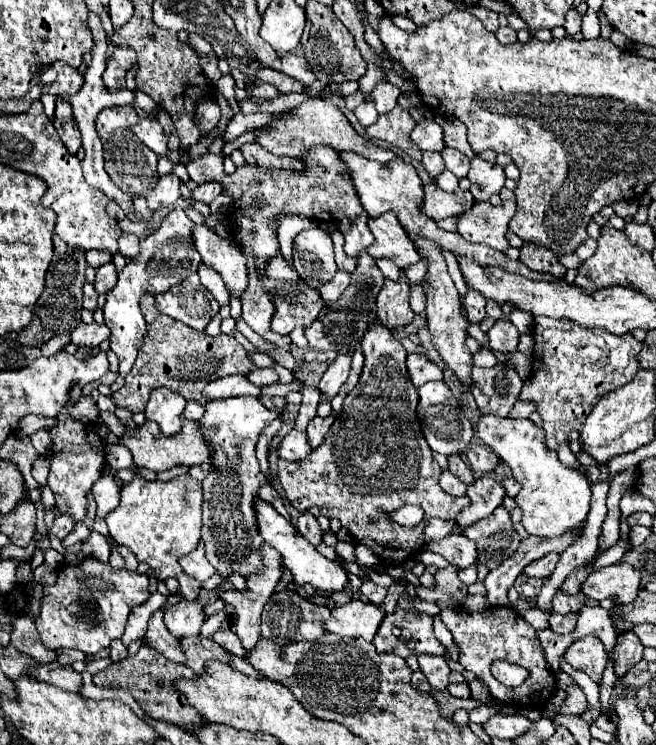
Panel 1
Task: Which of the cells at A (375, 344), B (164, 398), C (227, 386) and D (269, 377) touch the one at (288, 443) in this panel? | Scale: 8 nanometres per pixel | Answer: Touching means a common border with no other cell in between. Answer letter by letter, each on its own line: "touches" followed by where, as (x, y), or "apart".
A: touches (296, 460)
B: apart
C: apart
D: apart

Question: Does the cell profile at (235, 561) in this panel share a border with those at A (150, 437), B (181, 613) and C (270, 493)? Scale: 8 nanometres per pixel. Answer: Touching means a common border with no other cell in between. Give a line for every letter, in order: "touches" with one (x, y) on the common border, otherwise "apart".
A: touches (208, 439)
B: apart
C: touches (259, 488)

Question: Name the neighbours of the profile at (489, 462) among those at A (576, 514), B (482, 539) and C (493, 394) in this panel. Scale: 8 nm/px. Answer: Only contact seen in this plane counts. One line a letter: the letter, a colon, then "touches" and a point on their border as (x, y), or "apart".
A: touches (491, 450)
B: apart
C: apart

